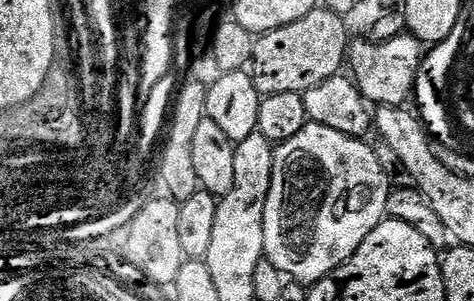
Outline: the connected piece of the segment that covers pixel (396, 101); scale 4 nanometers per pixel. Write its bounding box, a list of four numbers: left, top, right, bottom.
[347,33,423,107]

